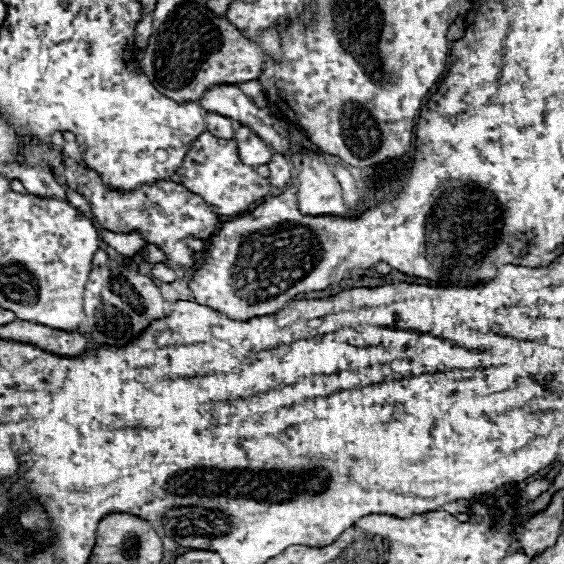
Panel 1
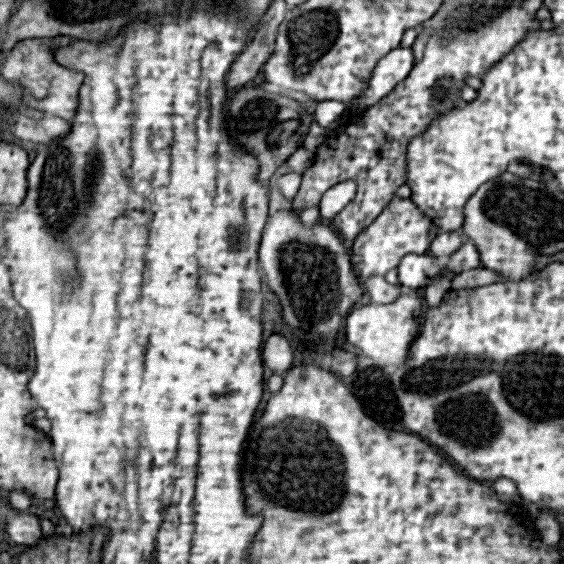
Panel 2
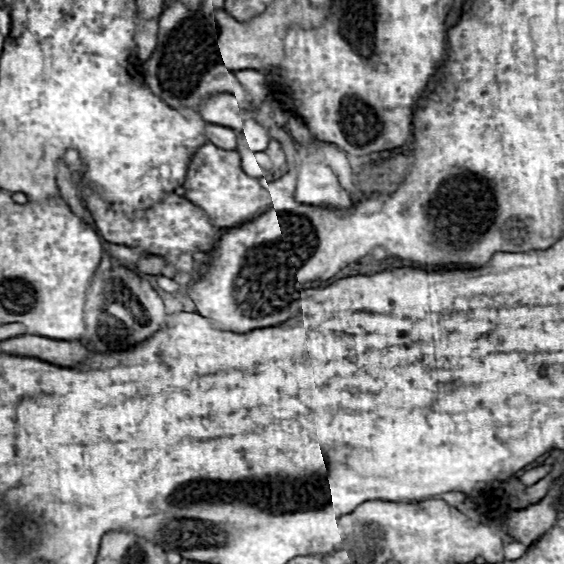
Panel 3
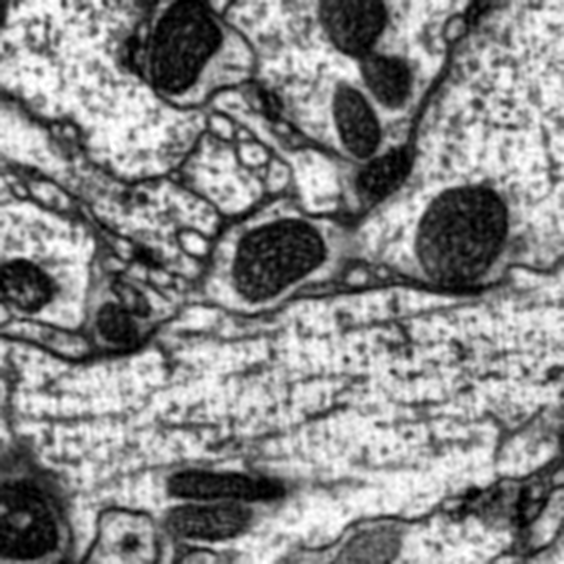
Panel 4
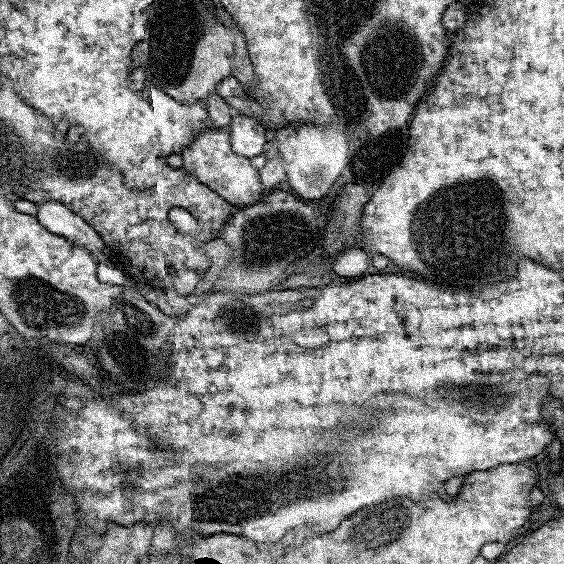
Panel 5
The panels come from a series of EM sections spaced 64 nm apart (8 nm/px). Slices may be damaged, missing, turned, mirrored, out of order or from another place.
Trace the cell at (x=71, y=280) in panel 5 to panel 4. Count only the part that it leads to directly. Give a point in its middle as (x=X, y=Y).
(x=40, y=259)

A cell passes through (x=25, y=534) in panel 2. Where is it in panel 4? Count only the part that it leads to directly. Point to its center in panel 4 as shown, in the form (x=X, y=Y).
(x=542, y=532)

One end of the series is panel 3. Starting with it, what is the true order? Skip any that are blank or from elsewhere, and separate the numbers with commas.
3, 1, 4, 2, 5

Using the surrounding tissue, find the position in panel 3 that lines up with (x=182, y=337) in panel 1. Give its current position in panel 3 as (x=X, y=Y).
(x=186, y=349)

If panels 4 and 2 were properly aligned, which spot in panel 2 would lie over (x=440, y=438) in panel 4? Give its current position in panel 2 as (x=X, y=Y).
(x=105, y=416)

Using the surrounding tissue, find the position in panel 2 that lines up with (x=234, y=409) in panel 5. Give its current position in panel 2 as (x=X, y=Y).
(x=149, y=216)

